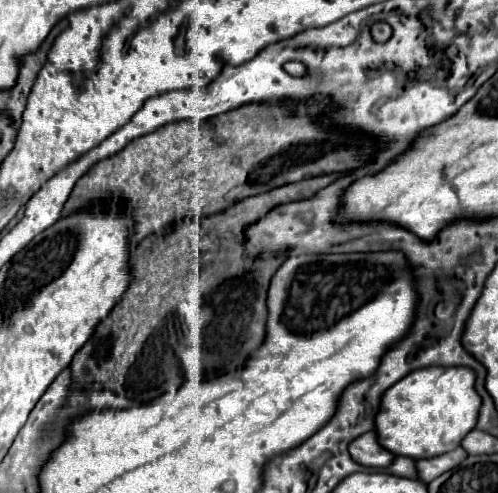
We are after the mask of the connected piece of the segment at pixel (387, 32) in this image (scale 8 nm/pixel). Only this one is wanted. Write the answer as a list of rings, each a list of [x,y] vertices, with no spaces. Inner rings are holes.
[[[376,22],[376,24],[370,28],[370,32],[372,32],[374,42],[386,42],[386,40],[392,36],[392,28],[390,28],[390,24],[386,24],[386,22]]]

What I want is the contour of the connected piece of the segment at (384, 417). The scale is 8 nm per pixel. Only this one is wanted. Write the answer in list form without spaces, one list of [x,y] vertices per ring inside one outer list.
[[[422,368],[404,376],[382,396],[382,408],[376,416],[376,434],[384,448],[394,456],[410,456],[414,460],[434,458],[452,452],[464,436],[474,430],[482,398],[476,392],[476,372],[458,368]]]

